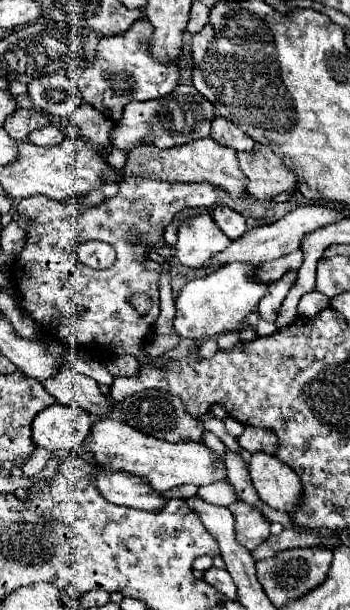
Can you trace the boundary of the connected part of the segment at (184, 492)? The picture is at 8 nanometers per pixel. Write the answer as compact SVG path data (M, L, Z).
M182 485L180 487L176 487L175 489L167 491L162 495L167 501L173 498L187 499L196 495L197 491L198 491L198 487Z

